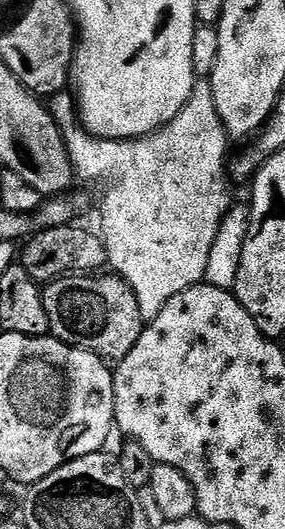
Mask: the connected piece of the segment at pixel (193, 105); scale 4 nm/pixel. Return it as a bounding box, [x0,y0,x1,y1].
[50,82,230,320]

